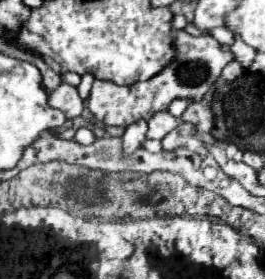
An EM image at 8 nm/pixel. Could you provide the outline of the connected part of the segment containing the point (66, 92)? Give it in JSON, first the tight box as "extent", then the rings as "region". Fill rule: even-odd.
{"extent":[49,81,83,119],"region":[[[65,81],[61,83],[61,87],[57,87],[55,91],[49,93],[49,105],[53,109],[63,111],[67,115],[67,119],[79,117],[83,111],[83,101],[81,101],[77,89]]]}

